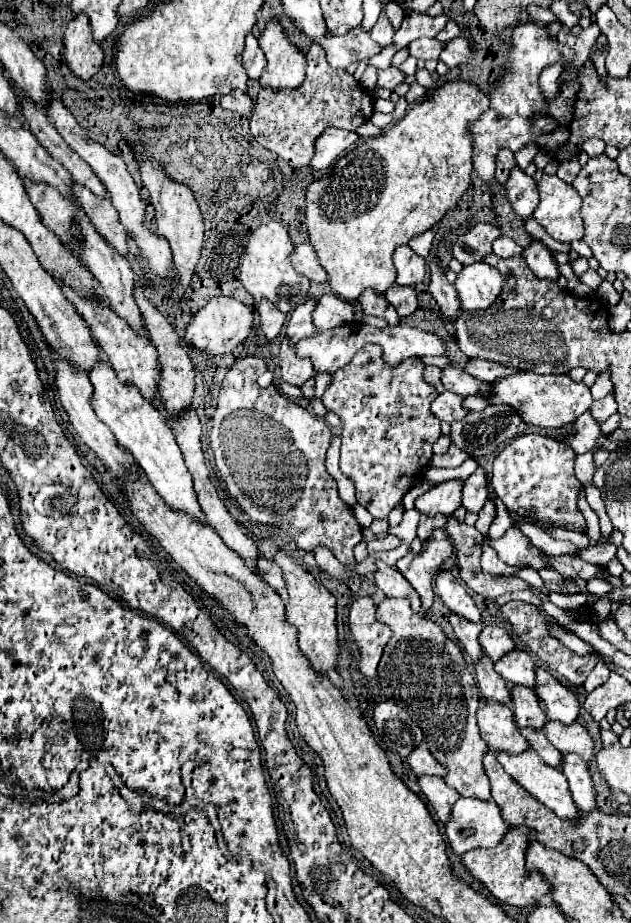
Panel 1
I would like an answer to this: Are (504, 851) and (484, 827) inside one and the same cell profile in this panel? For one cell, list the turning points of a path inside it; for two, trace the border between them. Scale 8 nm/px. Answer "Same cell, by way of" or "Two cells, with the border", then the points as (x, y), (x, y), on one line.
Two cells, with the border (461, 856), (465, 852), (470, 852), (480, 847), (494, 848), (510, 830), (510, 827)

